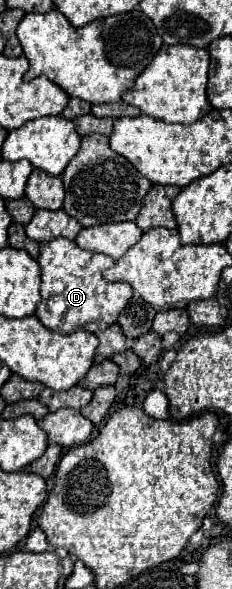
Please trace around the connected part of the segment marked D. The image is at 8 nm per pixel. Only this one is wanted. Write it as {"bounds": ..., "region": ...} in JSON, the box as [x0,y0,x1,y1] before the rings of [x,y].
{"bounds":[36,239,132,335],"region":[[[70,239],[48,241],[40,247],[40,255],[36,261],[42,271],[42,299],[36,305],[36,317],[52,331],[68,335],[78,329],[92,333],[108,329],[116,323],[116,317],[132,297],[132,287],[128,283],[110,283],[102,277],[102,271],[114,265],[112,257],[96,251],[78,249],[76,243]]]}

